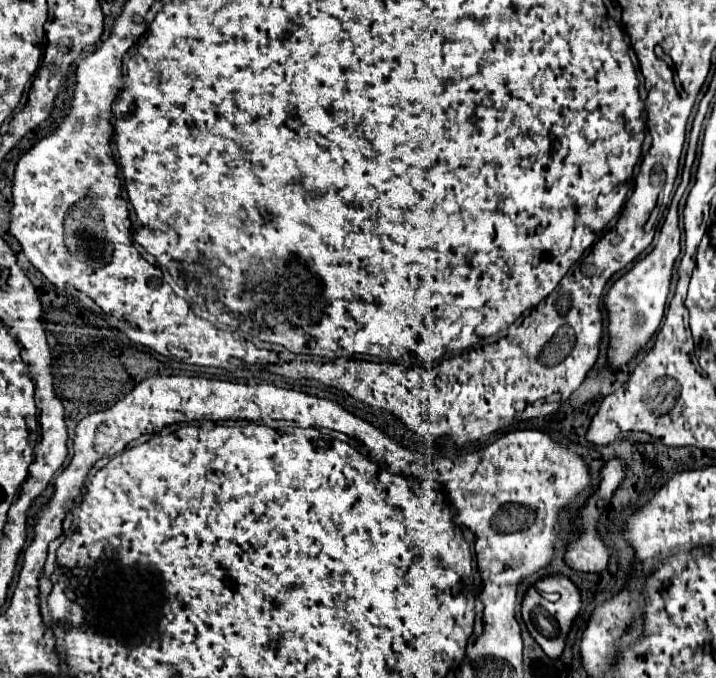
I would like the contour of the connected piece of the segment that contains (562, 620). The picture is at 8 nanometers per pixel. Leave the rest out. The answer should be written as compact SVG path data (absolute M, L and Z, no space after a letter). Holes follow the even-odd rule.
M548 576L540 582L536 582L536 586L532 586L526 596L524 596L524 602L522 602L522 618L526 622L526 628L530 630L532 638L540 644L540 648L552 658L552 660L558 660L564 652L564 646L566 646L566 638L568 638L568 632L580 612L580 602L582 602L582 596L580 596L580 590L566 578L566 576ZM540 584L548 584L546 588L548 590L554 590L562 596L562 602L546 602L542 596L540 596L540 590L536 586Z

